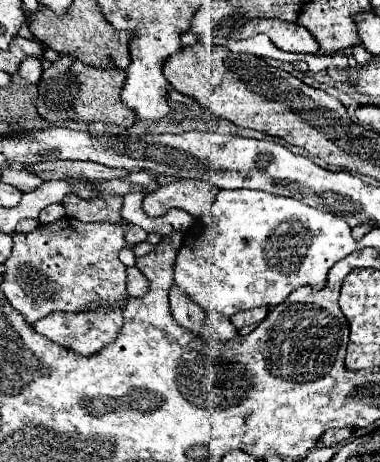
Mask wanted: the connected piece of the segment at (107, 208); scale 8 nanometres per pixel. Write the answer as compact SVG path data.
M67 195L63 199L63 207L69 217L79 221L93 221L93 223L121 223L121 205L123 197L119 195L105 195L83 201L75 195Z

